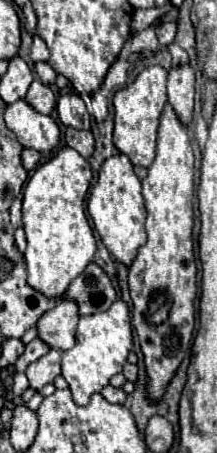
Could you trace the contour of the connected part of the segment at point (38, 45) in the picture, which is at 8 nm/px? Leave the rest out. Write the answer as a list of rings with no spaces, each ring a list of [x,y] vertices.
[[[33,37],[33,47],[31,47],[31,61],[47,61],[49,59],[49,49],[41,37]]]

